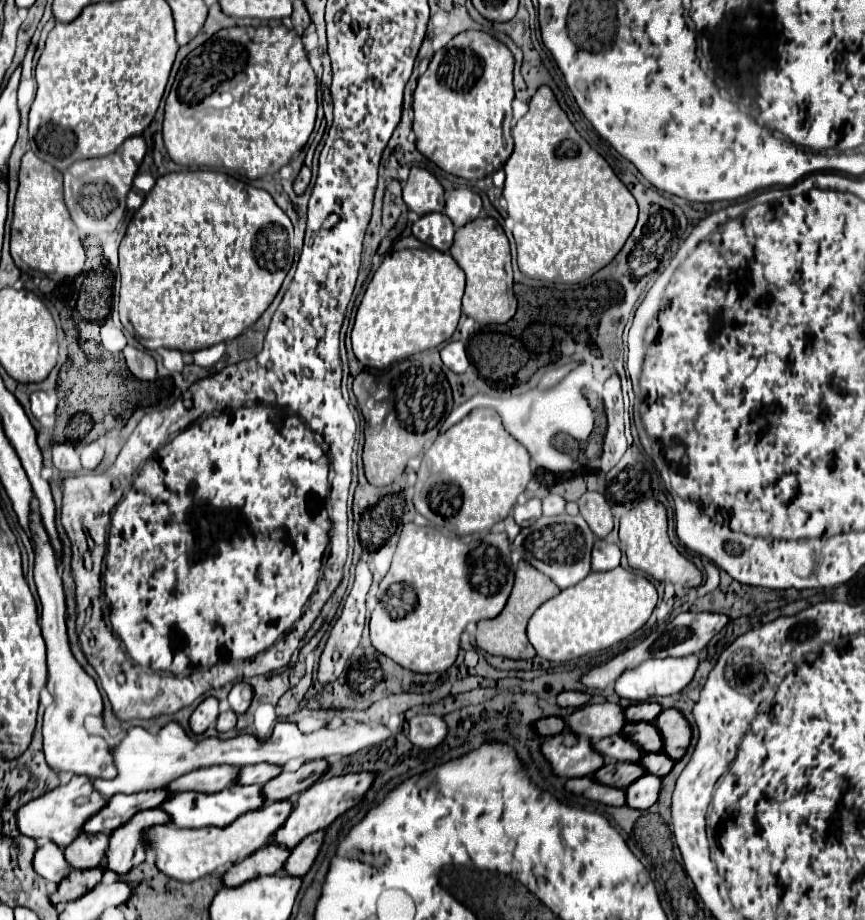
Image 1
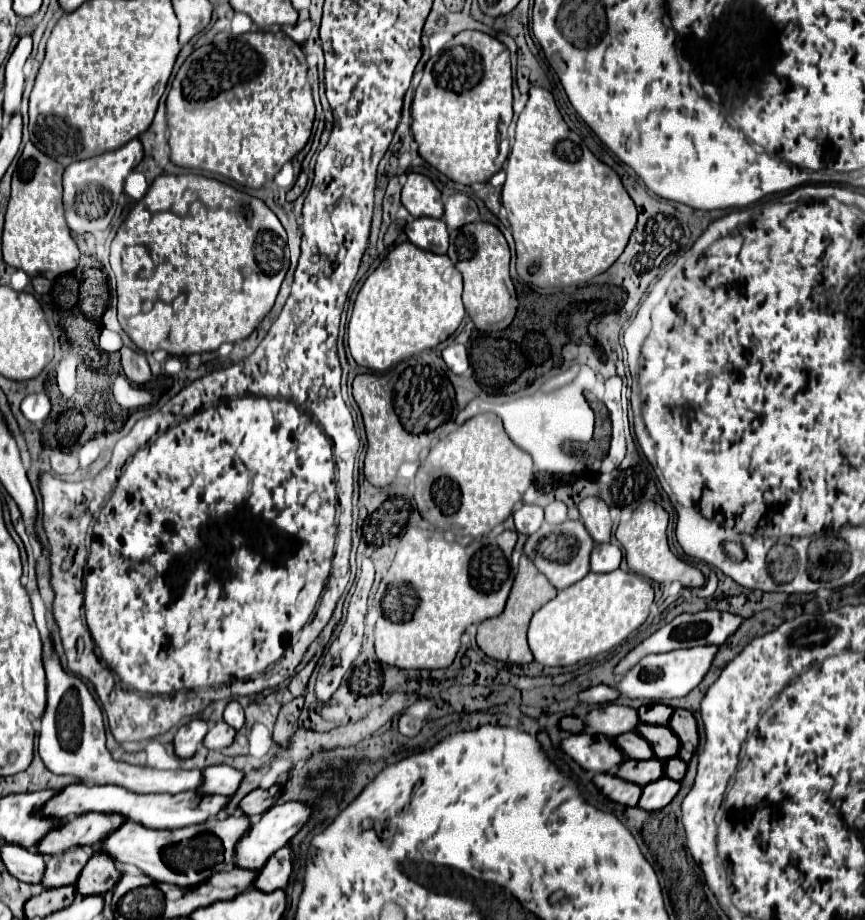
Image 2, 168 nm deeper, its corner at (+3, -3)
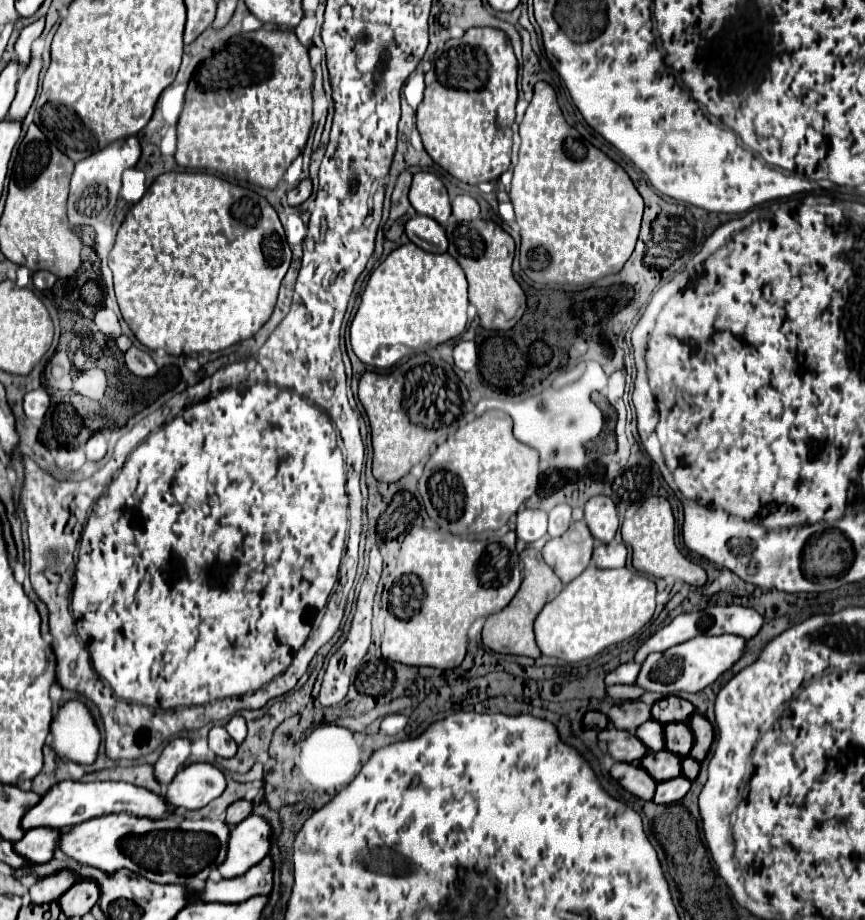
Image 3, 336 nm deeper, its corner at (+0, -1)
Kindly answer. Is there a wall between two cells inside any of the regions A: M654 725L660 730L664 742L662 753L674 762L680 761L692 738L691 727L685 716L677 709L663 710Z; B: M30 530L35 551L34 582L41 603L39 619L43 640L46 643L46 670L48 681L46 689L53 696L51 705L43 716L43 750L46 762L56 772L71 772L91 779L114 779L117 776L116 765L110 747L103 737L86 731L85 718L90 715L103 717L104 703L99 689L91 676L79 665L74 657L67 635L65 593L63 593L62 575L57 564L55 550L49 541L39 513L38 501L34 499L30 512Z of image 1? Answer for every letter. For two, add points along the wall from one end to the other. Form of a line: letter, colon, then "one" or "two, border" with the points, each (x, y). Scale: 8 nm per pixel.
A: one
B: one

